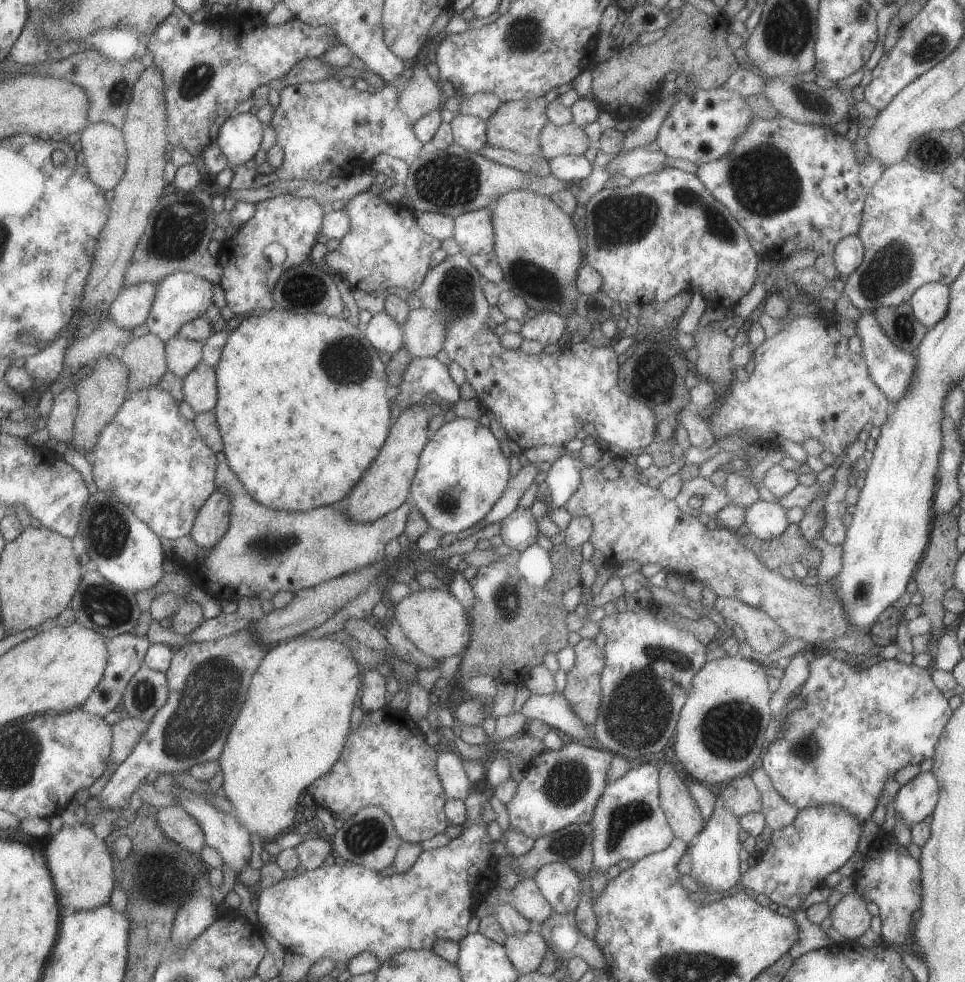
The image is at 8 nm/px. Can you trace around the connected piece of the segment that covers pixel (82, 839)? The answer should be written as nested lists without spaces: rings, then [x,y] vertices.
[[[74,798],[65,805],[60,812],[64,820],[62,827],[51,835],[45,848],[45,865],[54,882],[61,917],[73,911],[107,904],[115,883],[111,848],[103,839],[97,838],[87,825],[72,818],[77,806],[79,803]]]

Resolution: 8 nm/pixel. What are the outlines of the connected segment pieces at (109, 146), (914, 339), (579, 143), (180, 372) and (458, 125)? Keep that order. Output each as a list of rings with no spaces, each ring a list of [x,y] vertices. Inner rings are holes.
[[[89,123],[79,138],[88,177],[104,192],[112,189],[121,180],[126,165],[122,132],[109,123]]]
[[[908,302],[896,307],[879,306],[873,313],[880,327],[897,348],[907,354],[915,353],[927,329],[915,318]]]
[[[548,122],[539,133],[538,145],[541,156],[549,160],[557,155],[583,155],[592,144],[583,128],[575,123],[557,126]]]
[[[179,335],[167,339],[164,343],[167,371],[183,378],[202,360],[203,345],[201,341],[186,339]]]
[[[455,114],[450,122],[455,144],[475,152],[486,144],[486,122],[473,115]]]

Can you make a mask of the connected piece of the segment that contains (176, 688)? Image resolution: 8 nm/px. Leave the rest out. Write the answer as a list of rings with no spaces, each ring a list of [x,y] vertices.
[[[249,621],[243,628],[227,636],[219,637],[217,640],[187,643],[173,650],[169,666],[164,672],[168,686],[166,703],[155,712],[131,752],[114,768],[112,776],[97,796],[102,807],[106,809],[128,807],[133,790],[141,784],[141,780],[145,779],[151,770],[159,774],[175,775],[186,773],[196,764],[218,760],[230,728],[243,706],[246,690],[255,669],[261,664],[267,651],[273,648],[273,645],[264,643],[256,637],[254,624],[255,622]]]

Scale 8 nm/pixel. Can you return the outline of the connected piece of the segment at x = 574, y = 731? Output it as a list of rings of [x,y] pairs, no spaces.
[[[553,691],[551,694],[548,695],[530,695],[530,697],[525,701],[525,704],[520,708],[519,711],[513,712],[520,712],[522,715],[526,716],[528,719],[539,719],[548,724],[550,727],[554,728],[555,730],[560,730],[565,735],[569,736],[571,740],[579,741],[583,740],[583,738],[591,738],[594,736],[592,731],[590,731],[585,724],[583,724],[575,715],[572,706],[569,704],[569,701],[563,696],[563,693],[558,693],[557,691]]]

